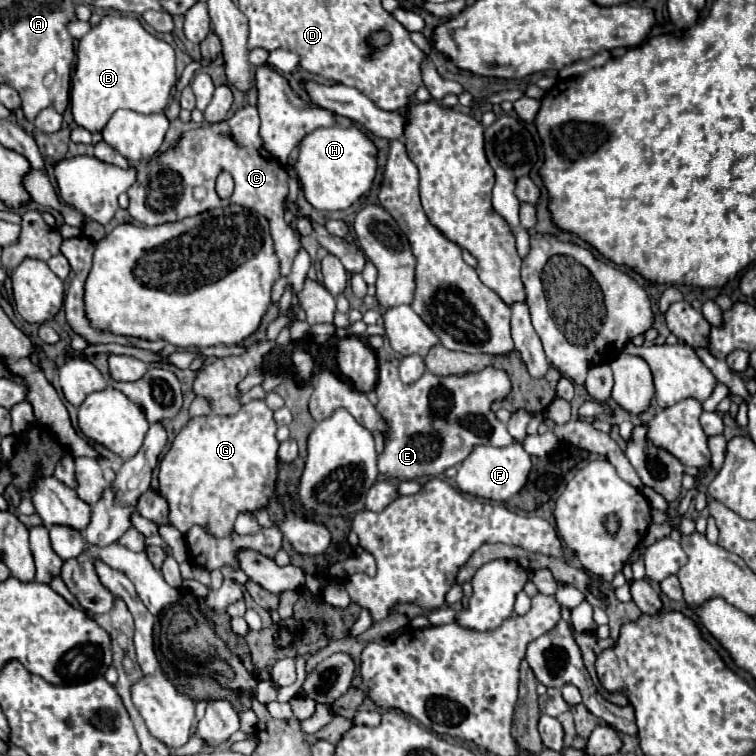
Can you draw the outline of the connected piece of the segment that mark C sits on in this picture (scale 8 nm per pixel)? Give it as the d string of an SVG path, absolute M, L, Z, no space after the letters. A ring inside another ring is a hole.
M249 104L239 108L223 122L203 124L185 132L175 148L157 154L145 164L127 194L129 214L145 226L163 224L167 220L181 220L205 212L207 208L219 208L227 204L243 204L245 208L267 216L283 276L289 276L293 260L301 250L297 232L283 220L285 198L289 194L289 174L281 162L265 150L263 138L259 134L259 112ZM221 170L227 170L235 180L235 192L225 200L219 198L215 190L215 182Z

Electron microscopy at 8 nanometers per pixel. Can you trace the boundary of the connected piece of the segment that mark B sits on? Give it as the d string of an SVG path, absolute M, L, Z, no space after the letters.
M107 14L77 44L77 66L71 80L73 118L89 132L101 132L119 108L141 114L163 112L175 82L173 46L147 32L137 18Z

